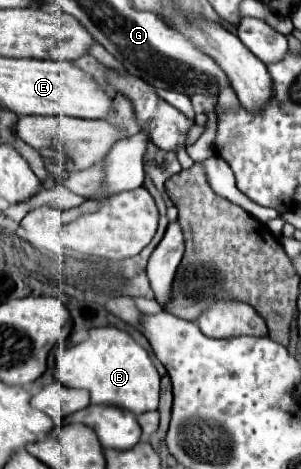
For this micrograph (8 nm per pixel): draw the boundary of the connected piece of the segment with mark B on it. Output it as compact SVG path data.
M117 327L89 329L89 337L57 355L55 379L65 387L87 389L93 405L115 405L135 415L155 411L159 405L159 373L149 353L127 333Z

